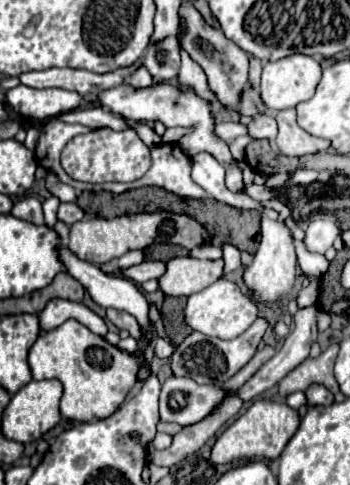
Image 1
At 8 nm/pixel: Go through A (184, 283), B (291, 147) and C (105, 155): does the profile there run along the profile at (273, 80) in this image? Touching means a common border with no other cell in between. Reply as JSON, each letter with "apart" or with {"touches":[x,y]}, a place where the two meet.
{"A":"apart","B":{"touches":[284,109]},"C":"apart"}

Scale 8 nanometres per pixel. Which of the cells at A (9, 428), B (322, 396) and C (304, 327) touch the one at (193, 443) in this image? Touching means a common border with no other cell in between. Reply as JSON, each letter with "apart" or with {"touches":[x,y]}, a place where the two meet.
{"A":"apart","B":"apart","C":{"touches":[241,399]}}

